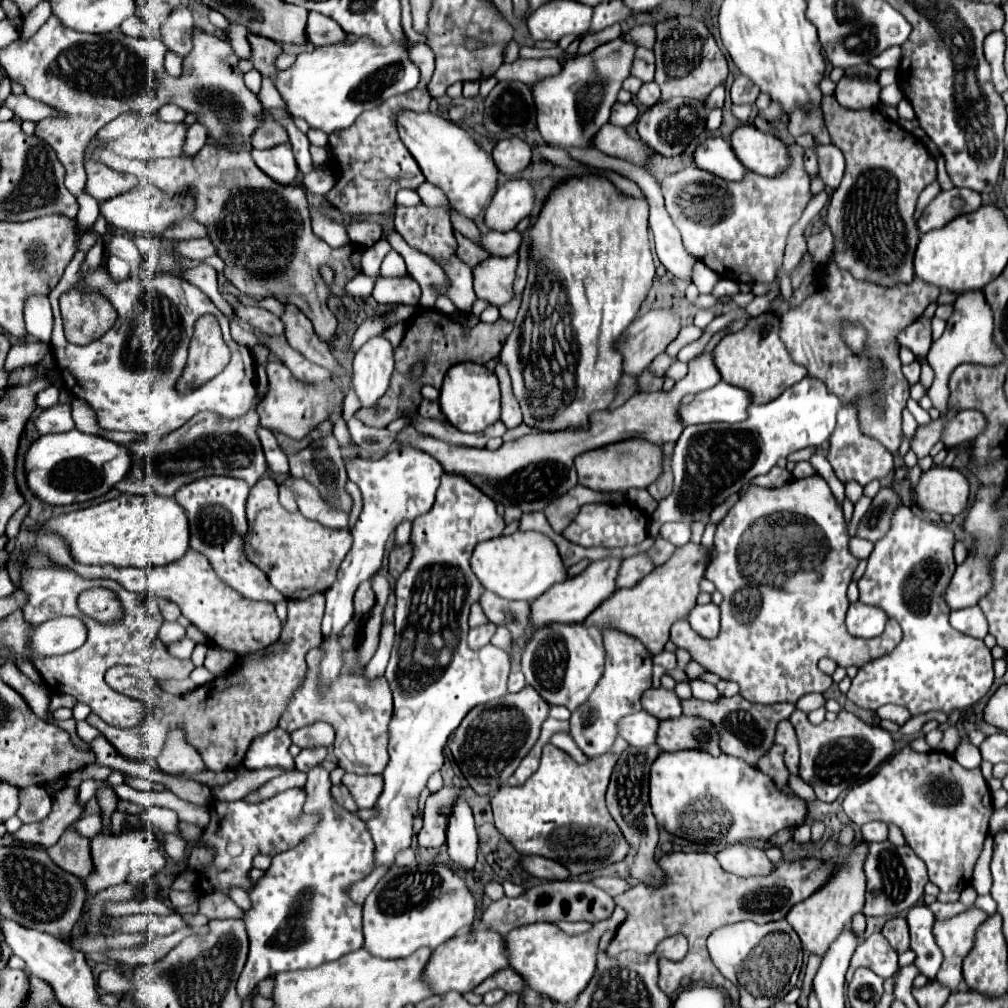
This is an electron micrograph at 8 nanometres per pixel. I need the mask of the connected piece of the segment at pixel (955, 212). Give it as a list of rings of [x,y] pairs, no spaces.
[[[952,188],[948,192],[940,192],[922,210],[918,228],[920,228],[920,232],[930,232],[934,228],[942,228],[958,216],[976,212],[980,206],[982,206],[980,194],[970,188]]]

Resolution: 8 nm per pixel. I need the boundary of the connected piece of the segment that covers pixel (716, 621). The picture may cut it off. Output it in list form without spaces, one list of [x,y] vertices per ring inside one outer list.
[[[716,604],[694,606],[688,614],[690,626],[704,638],[716,638],[720,632],[720,610]]]

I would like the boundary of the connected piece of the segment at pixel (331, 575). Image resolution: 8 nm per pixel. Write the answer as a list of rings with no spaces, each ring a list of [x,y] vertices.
[[[260,478],[252,486],[248,504],[246,504],[246,512],[248,512],[248,516],[256,516],[254,526],[248,530],[246,540],[244,540],[246,556],[254,566],[258,566],[268,576],[270,584],[278,592],[282,592],[290,600],[306,600],[318,592],[326,592],[330,588],[330,584],[334,584],[336,572],[338,572],[346,552],[352,546],[350,532],[330,532],[330,528],[308,520],[306,516],[302,516],[302,512],[288,512],[278,500],[278,486],[272,478]]]

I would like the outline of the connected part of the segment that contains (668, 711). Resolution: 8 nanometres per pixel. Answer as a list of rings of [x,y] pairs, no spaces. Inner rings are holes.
[[[650,688],[650,692],[642,696],[642,706],[658,720],[682,716],[682,700],[676,696],[676,692],[670,692],[666,688]]]

